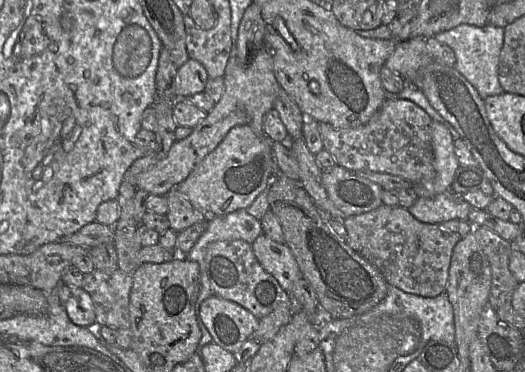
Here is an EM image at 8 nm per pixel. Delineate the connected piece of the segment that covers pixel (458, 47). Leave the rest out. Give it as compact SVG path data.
M460 24L439 32L434 37L453 50L456 58L454 68L469 81L483 100L488 96L504 92L498 80L498 64L503 46L504 28L490 24L484 26Z

